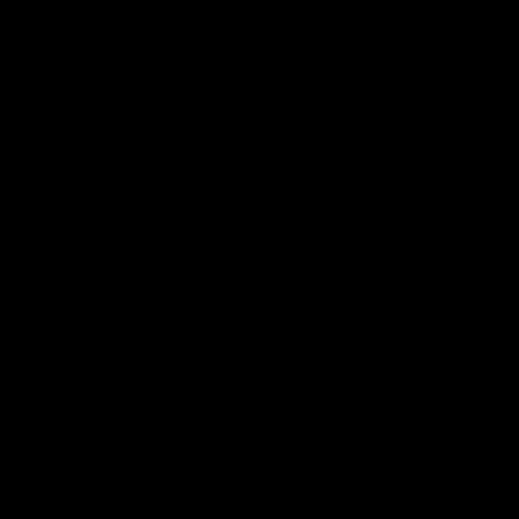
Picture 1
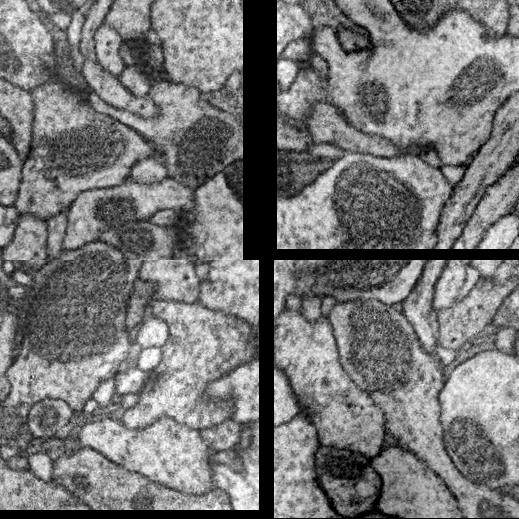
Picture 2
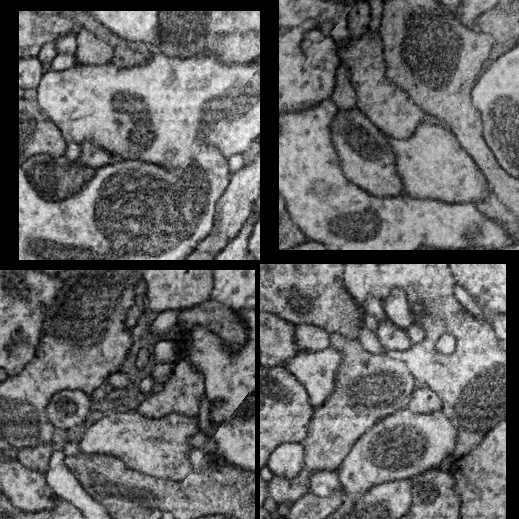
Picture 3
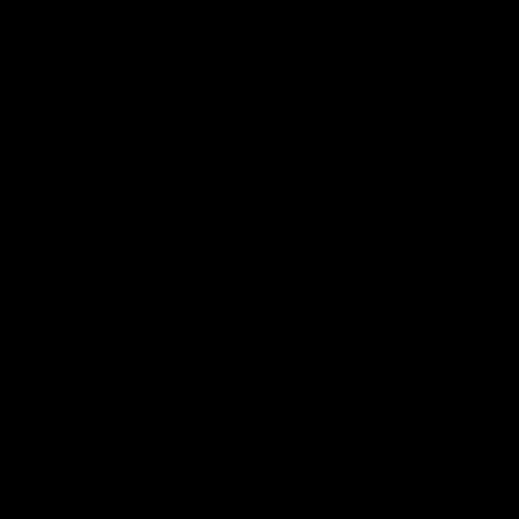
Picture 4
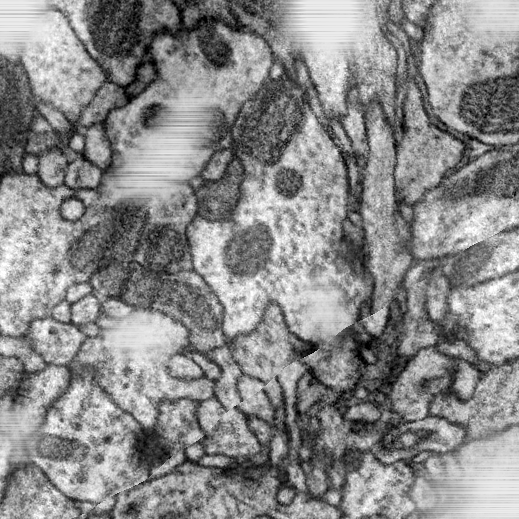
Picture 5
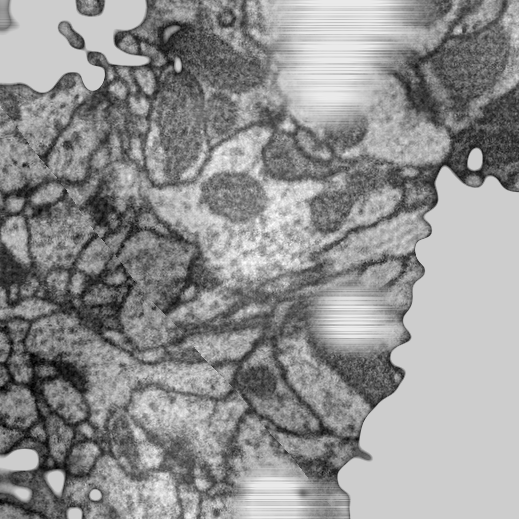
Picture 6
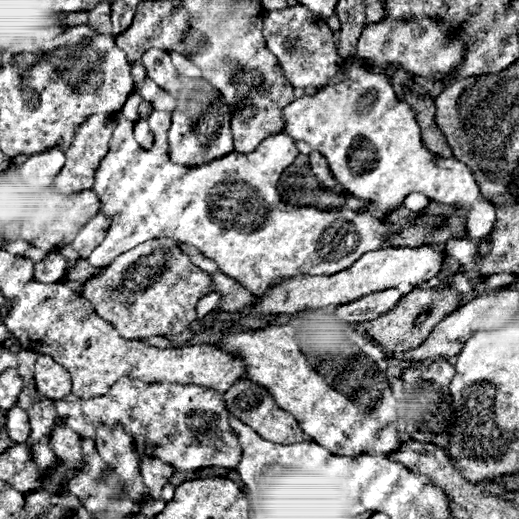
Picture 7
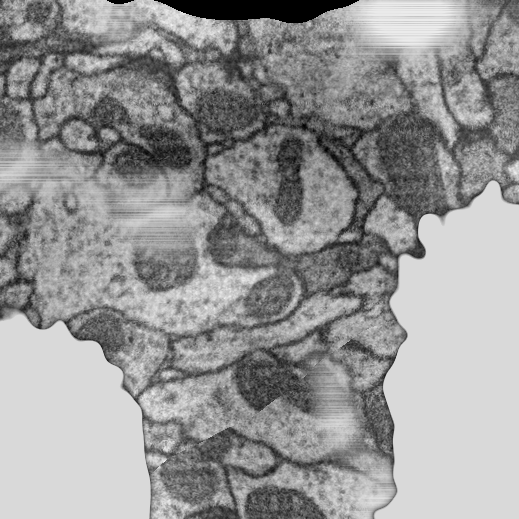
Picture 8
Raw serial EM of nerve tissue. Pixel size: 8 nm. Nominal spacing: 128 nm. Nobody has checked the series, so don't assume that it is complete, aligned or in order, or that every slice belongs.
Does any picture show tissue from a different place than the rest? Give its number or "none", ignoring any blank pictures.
none

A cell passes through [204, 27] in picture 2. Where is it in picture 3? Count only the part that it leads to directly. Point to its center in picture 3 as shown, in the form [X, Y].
[491, 270]

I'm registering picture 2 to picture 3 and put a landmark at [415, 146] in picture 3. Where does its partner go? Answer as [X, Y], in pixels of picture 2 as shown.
[372, 456]

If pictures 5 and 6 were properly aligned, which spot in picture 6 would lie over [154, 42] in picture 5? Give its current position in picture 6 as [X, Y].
[417, 42]

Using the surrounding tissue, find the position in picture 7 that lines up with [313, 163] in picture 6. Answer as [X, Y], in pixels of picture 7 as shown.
[334, 186]

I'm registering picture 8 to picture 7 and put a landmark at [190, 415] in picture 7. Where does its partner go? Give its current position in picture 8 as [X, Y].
[175, 463]

